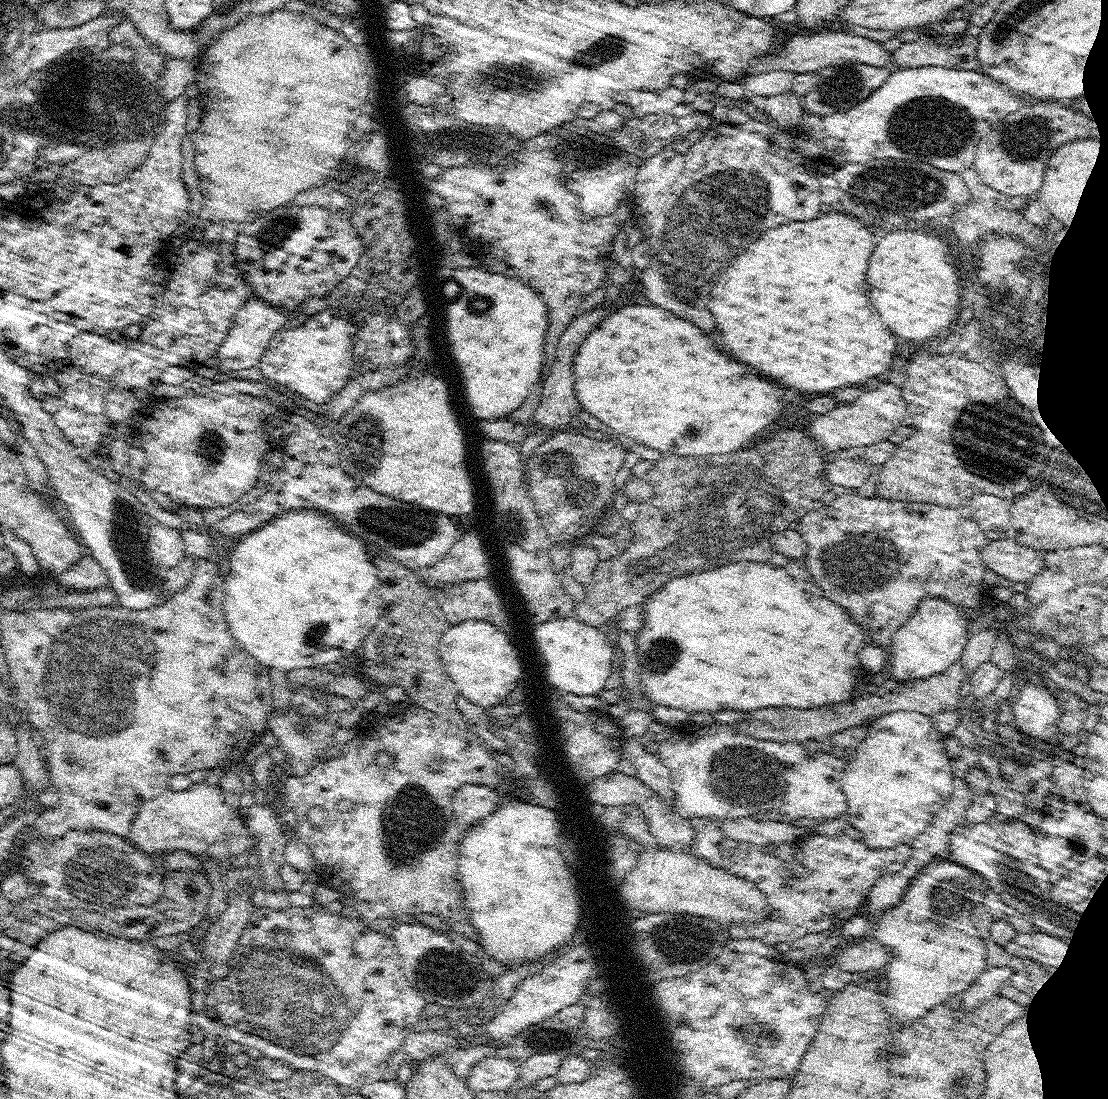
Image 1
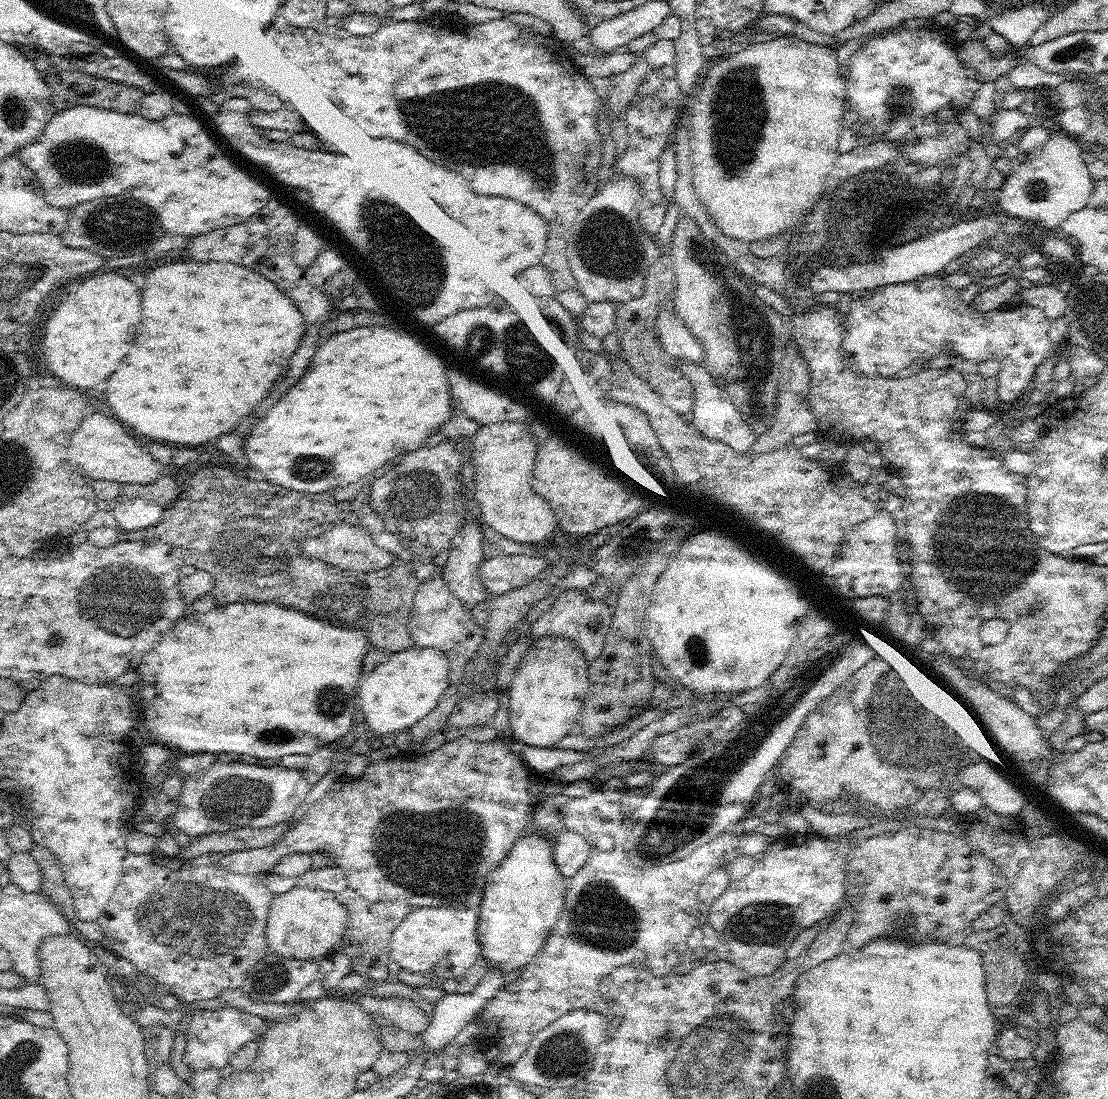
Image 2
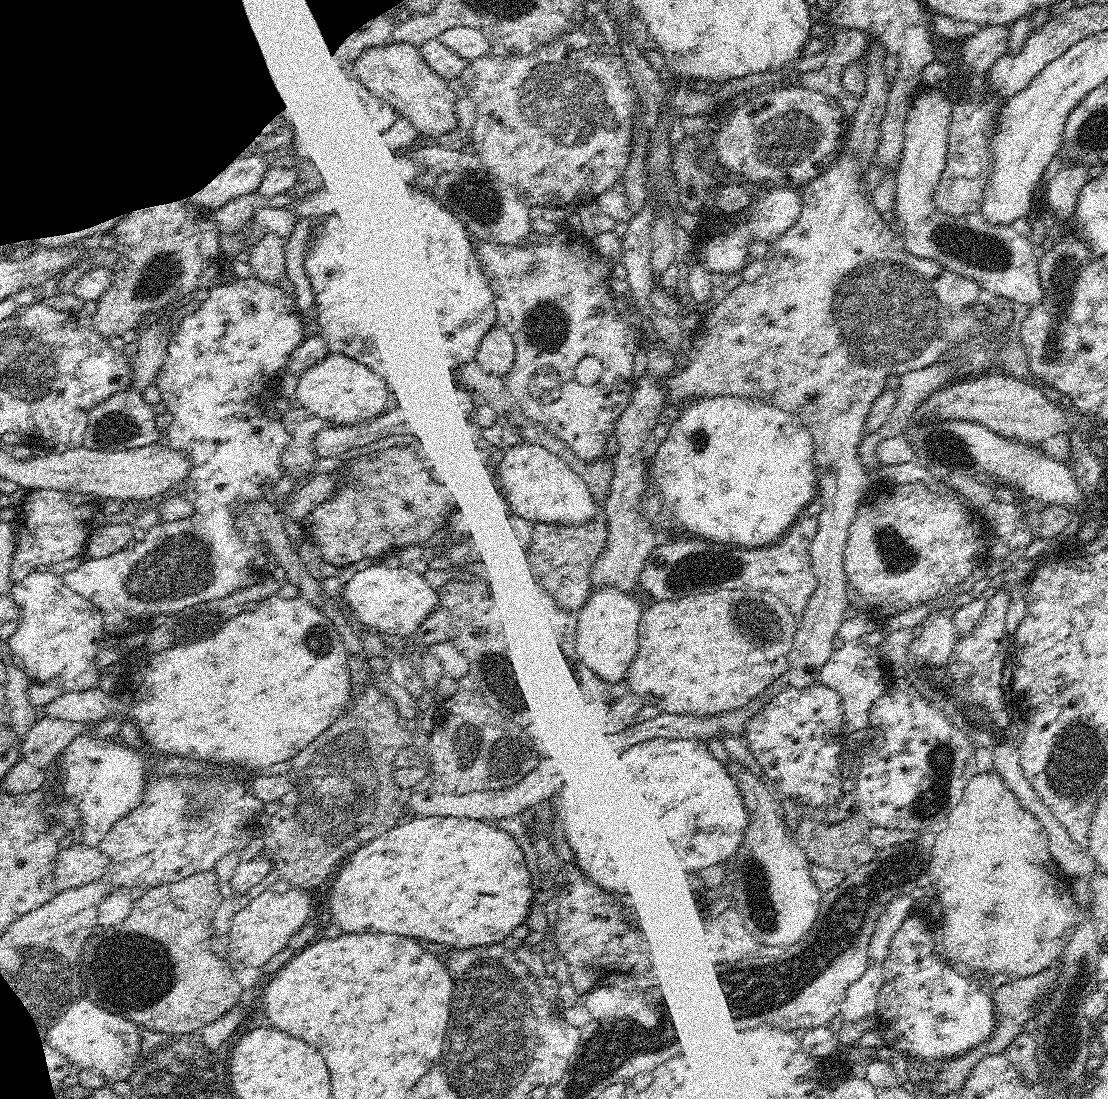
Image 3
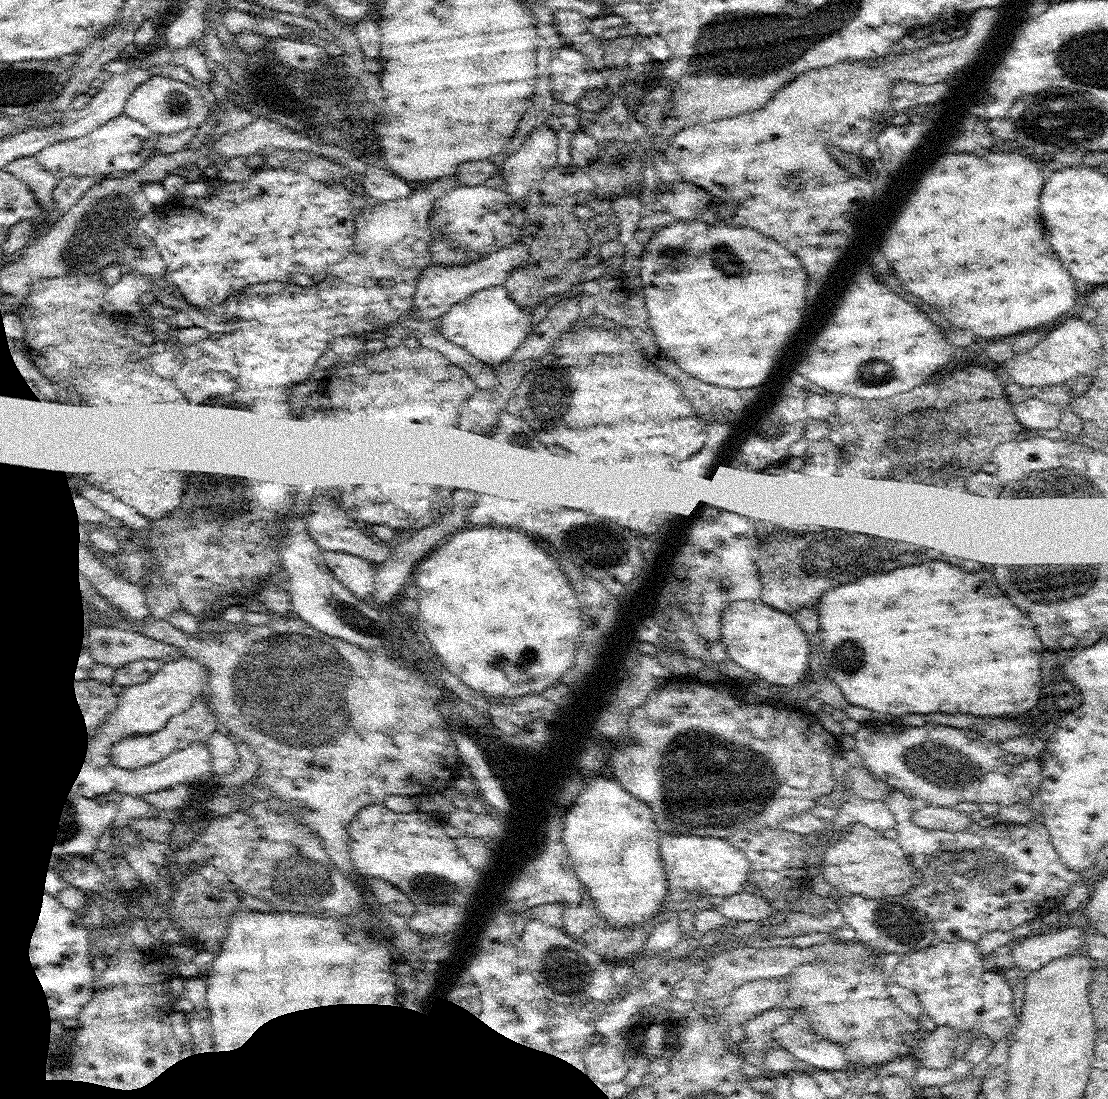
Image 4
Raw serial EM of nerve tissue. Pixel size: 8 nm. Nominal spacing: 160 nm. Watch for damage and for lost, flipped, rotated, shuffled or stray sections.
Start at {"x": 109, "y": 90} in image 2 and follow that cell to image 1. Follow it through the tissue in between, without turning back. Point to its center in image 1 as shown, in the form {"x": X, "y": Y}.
{"x": 955, "y": 51}

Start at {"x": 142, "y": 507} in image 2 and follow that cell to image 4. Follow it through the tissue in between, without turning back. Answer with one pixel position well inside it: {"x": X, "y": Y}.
{"x": 1037, "y": 415}

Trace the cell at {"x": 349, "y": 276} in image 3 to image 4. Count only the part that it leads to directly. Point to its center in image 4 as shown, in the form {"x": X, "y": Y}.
{"x": 610, "y": 833}

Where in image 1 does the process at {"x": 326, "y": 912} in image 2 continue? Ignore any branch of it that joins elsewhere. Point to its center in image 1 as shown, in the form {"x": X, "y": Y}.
{"x": 667, "y": 883}

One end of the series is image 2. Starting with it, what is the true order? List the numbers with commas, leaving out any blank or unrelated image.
2, 4, 1, 3

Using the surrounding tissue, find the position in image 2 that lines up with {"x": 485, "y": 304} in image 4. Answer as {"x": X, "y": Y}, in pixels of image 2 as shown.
{"x": 711, "y": 407}

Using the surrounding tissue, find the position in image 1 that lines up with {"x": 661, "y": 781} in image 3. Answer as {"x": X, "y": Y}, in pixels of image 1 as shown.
{"x": 479, "y": 377}

